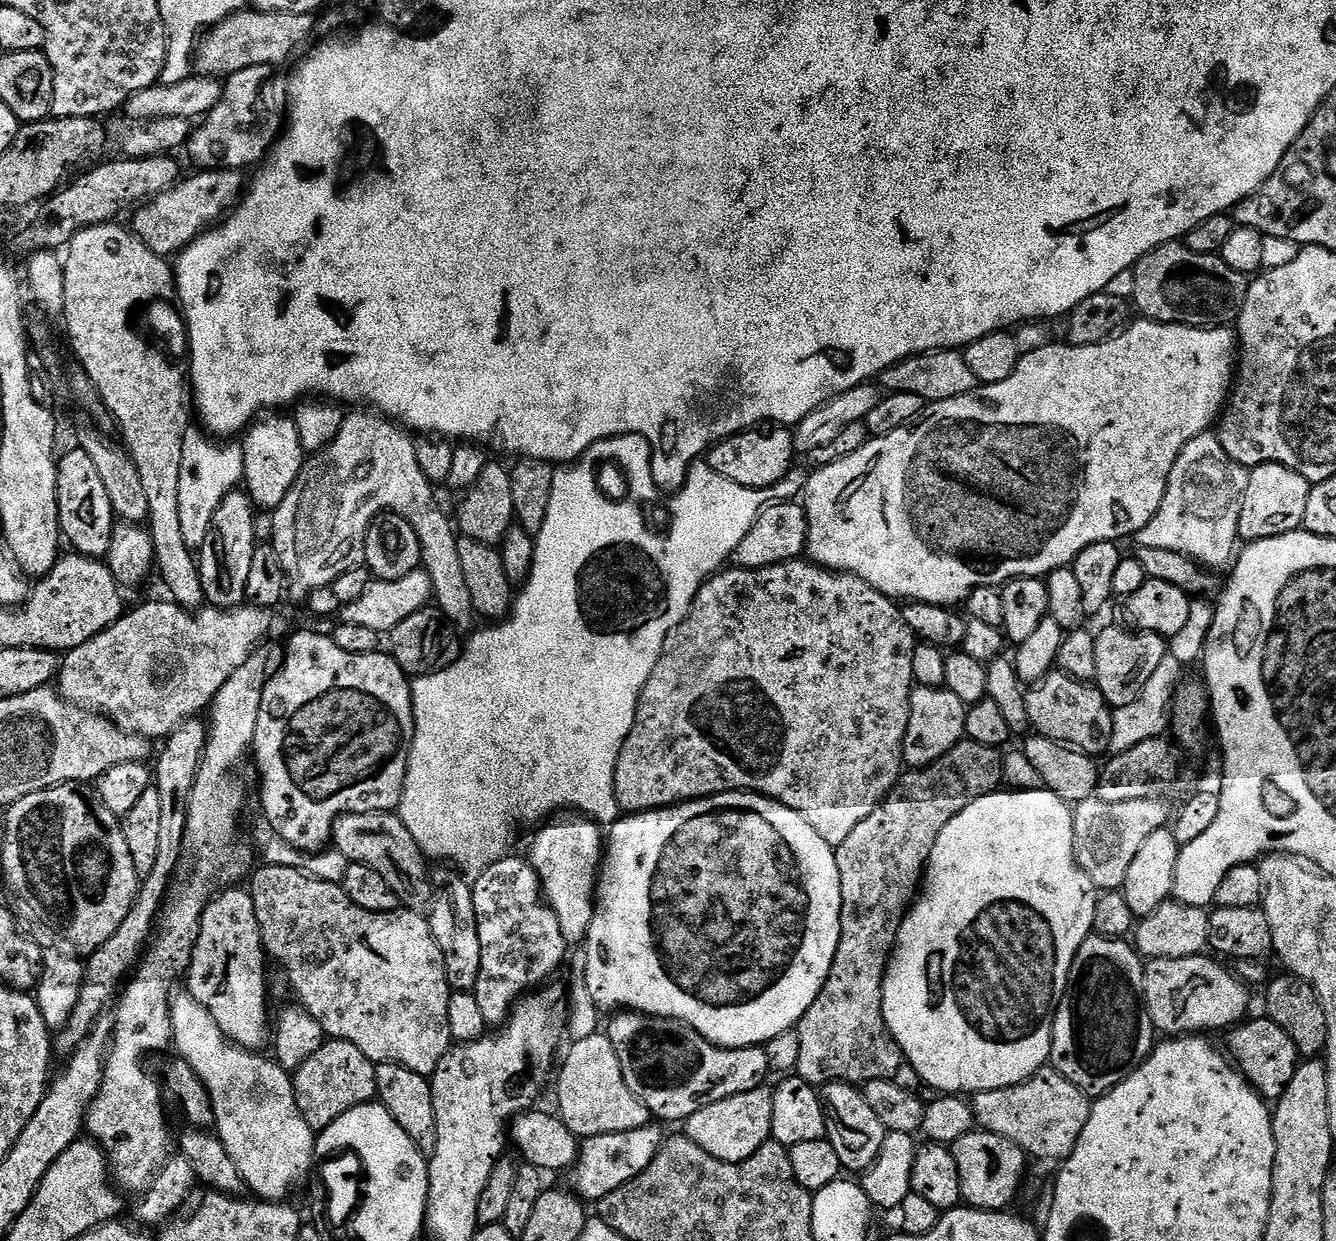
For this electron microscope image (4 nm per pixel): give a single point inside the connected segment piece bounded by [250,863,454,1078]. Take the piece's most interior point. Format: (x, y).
(378, 979)

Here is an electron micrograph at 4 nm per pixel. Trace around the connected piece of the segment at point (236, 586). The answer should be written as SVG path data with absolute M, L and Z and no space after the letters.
M237 490L222 498L222 506L210 518L210 534L198 549L198 563L205 601L214 608L238 608L247 601L246 581L258 543L256 537L257 509L247 491Z

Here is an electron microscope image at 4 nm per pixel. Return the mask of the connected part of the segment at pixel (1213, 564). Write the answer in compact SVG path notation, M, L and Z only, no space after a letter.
M1207 431L1194 438L1180 451L1174 470L1170 470L1158 514L1154 514L1154 518L1150 518L1150 522L1138 533L1139 547L1172 550L1189 556L1208 570L1220 568L1223 564L1231 565L1240 540L1238 518L1242 498L1246 494L1248 473L1249 469L1234 462L1230 454L1222 450L1219 435Z

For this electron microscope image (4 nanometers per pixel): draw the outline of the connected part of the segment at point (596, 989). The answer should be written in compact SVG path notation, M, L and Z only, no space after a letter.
M720 792L717 796L689 800L687 804L670 808L657 808L655 812L628 814L617 820L606 832L606 847L594 903L596 909L582 948L586 958L582 979L596 1007L680 1020L720 1048L754 1048L778 1034L793 1031L806 1010L810 1010L814 998L818 998L830 974L840 941L842 886L834 849L824 841L822 834L818 834L818 830L814 830L814 826L810 826L810 822L806 822L806 818L802 818L802 814L755 792Z

